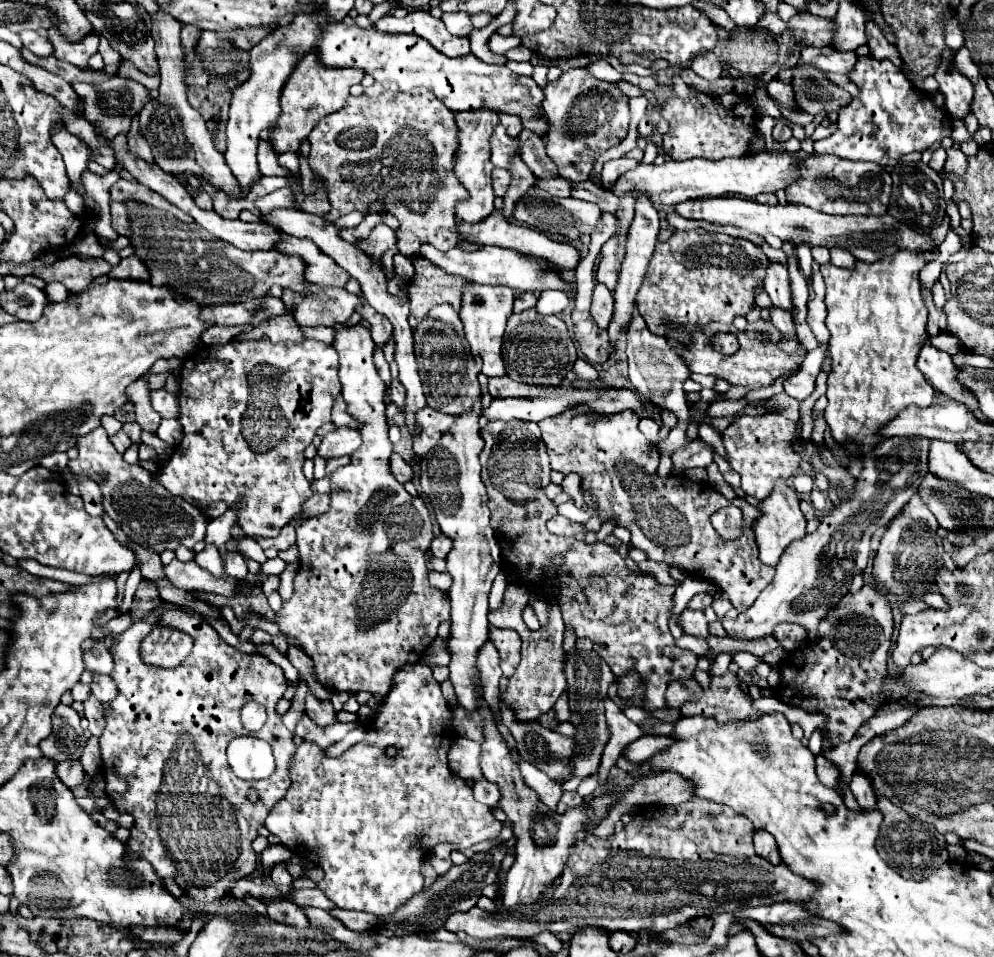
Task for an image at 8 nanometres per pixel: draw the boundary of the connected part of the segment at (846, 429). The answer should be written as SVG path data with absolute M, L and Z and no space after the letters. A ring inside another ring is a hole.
M898 250L896 254L884 256L872 264L856 260L854 268L838 268L832 262L820 266L826 282L826 326L830 330L830 354L834 368L828 376L828 406L824 416L832 436L848 450L858 450L858 454L872 450L882 440L878 430L908 404L928 408L934 402L934 388L916 368L916 354L920 354L920 342L926 338L928 316L918 282L918 270L924 264L926 260L920 256L920 252ZM848 438L854 438L856 444L846 444Z

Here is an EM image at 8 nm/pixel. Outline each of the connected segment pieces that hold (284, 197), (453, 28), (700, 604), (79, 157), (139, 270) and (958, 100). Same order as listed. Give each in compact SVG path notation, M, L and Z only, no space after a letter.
M289 187L280 188L274 192L270 192L268 196L260 198L256 202L256 206L262 212L270 212L274 208L298 208L298 203Z
M444 12L444 14L442 14L442 20L444 20L446 28L448 28L452 34L456 34L456 36L468 36L470 30L474 28L472 22L470 22L470 16L468 16L466 12L454 12L454 14Z
M700 592L700 594L692 596L692 600L688 602L688 608L692 608L692 610L704 610L704 608L708 608L710 604L712 604L712 594Z
M64 126L52 130L52 142L60 150L60 154L64 156L68 178L76 186L80 180L80 174L88 168L86 166L88 164L88 150L84 148L82 140L78 136L68 134Z
M131 255L127 258L122 258L118 266L114 266L108 274L110 278L118 278L118 280L150 280L148 276L148 268L146 264L136 255Z
M936 70L934 78L938 80L940 92L946 98L946 108L950 116L964 118L970 112L972 82L964 78L958 70Z

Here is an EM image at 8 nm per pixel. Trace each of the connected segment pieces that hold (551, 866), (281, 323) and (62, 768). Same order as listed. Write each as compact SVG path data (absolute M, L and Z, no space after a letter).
M480 702L480 714L484 720L484 730L482 730L484 742L482 742L482 752L480 752L480 768L482 768L482 774L486 780L496 782L500 786L502 800L498 802L498 806L506 812L508 820L514 822L514 834L516 834L516 846L514 846L516 862L512 864L512 868L506 874L502 904L504 906L534 904L542 896L542 892L548 890L548 884L556 882L560 878L564 864L568 860L570 848L576 842L576 838L574 838L576 832L590 828L582 820L586 816L590 816L592 820L602 820L608 814L608 810L612 808L616 792L602 792L602 796L594 798L590 808L580 806L580 808L568 810L566 814L550 812L544 804L540 804L536 794L522 782L518 764L512 760L506 740L498 732L498 728L494 724L494 716L486 702Z
M288 312L288 314L280 314L280 316L274 316L270 318L268 322L256 326L246 338L260 338L260 334L268 336L272 342L302 342L304 340L304 334L300 330L300 326L296 324L294 316Z
M66 760L56 764L56 774L58 778L68 786L68 788L76 788L82 784L82 778L86 776L80 760Z

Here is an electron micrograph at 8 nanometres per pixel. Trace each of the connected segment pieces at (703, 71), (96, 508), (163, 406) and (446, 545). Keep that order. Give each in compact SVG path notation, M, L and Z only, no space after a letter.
M708 52L708 54L698 54L694 60L692 60L692 66L690 66L700 78L704 80L718 80L724 76L724 64L716 58L714 52Z
M74 476L74 480L78 482L80 496L84 500L86 512L92 514L92 516L102 516L104 514L104 508L102 508L102 492L100 492L100 486L94 480L84 478L84 476Z
M156 390L150 394L152 408L162 416L162 418L178 418L178 402L174 394L168 394L166 390Z
M438 534L432 544L430 544L430 552L436 556L436 558L446 558L448 556L448 550L452 548L452 540L444 534Z

